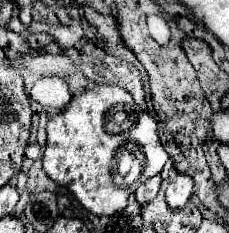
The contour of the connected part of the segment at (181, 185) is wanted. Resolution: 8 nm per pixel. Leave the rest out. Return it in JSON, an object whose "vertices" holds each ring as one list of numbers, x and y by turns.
{"vertices":[[180,173,176,181,170,181,166,189,166,203,170,209,182,209,194,195,194,181,190,175]]}

